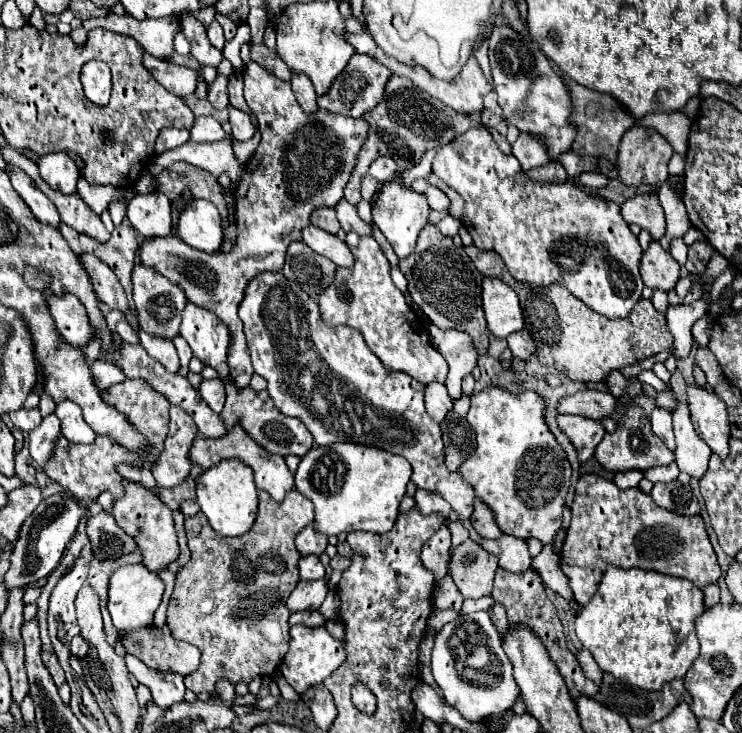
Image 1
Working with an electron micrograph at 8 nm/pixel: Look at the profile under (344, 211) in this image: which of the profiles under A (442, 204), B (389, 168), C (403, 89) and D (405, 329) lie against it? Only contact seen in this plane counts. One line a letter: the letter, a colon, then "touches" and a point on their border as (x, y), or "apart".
A: apart
B: apart
C: touches (348, 202)
D: touches (359, 233)

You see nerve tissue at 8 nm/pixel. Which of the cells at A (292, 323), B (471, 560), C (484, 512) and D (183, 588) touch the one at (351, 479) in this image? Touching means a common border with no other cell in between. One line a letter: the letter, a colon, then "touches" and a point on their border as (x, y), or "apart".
A: touches (373, 447)
B: apart
C: apart
D: touches (308, 499)

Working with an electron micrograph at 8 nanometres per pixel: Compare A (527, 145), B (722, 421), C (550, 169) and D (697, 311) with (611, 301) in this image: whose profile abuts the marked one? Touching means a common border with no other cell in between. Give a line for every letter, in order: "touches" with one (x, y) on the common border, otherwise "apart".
A: touches (519, 162)
B: apart
C: touches (542, 180)
D: apart

